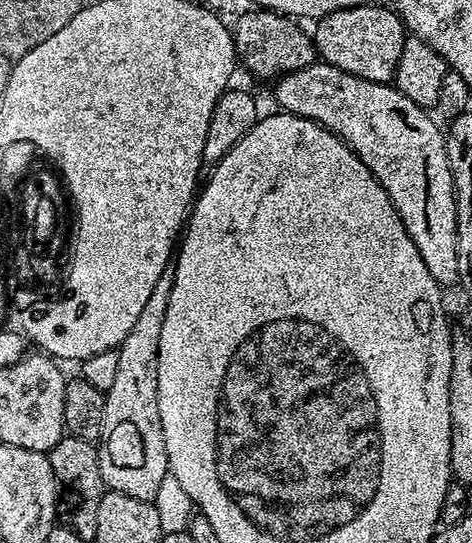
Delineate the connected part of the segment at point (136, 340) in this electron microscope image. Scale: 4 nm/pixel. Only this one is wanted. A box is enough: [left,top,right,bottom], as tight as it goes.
[98,267,176,502]

